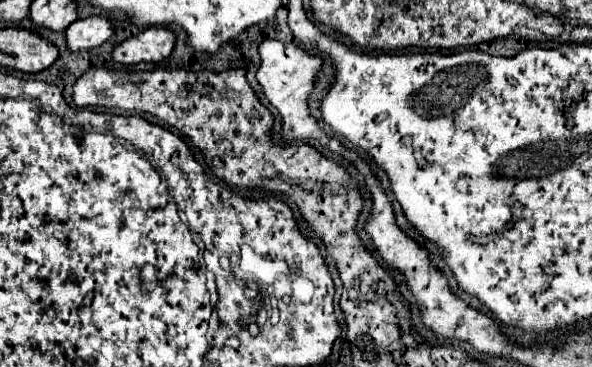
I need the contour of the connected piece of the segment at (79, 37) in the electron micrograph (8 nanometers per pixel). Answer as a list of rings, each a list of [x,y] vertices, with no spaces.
[[[89,16],[85,20],[75,20],[67,30],[69,50],[85,50],[103,44],[113,36],[115,26],[103,16]]]

